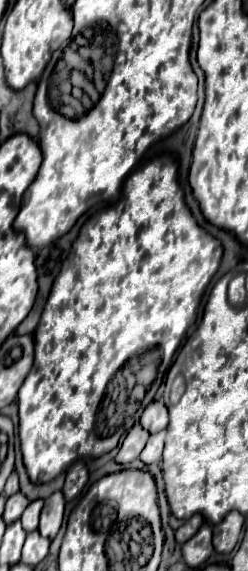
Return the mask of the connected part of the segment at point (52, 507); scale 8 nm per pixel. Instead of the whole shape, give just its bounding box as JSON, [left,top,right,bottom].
[38,491,64,539]

